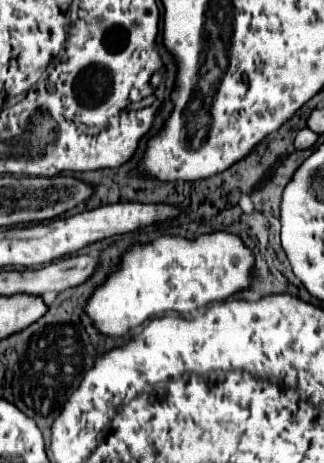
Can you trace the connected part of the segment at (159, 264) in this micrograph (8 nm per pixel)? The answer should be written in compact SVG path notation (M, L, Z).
M213 232L195 240L157 238L149 244L137 244L123 256L123 270L111 274L103 286L95 290L87 304L87 314L101 334L121 336L151 316L167 310L195 312L207 302L225 300L245 290L251 282L253 254L239 236Z

